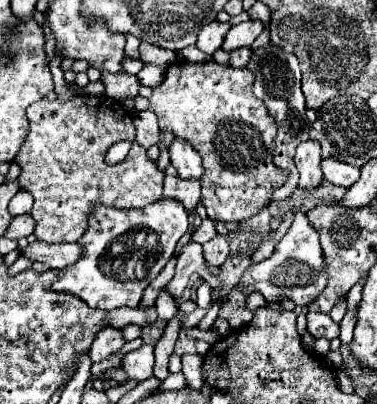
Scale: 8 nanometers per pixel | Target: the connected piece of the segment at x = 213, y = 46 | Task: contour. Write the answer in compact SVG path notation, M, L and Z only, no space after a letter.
M212 22L208 26L204 26L198 34L198 42L196 46L206 52L206 54L212 54L214 50L218 50L222 46L222 40L226 36L226 32L230 30L230 24L222 24L222 22Z

